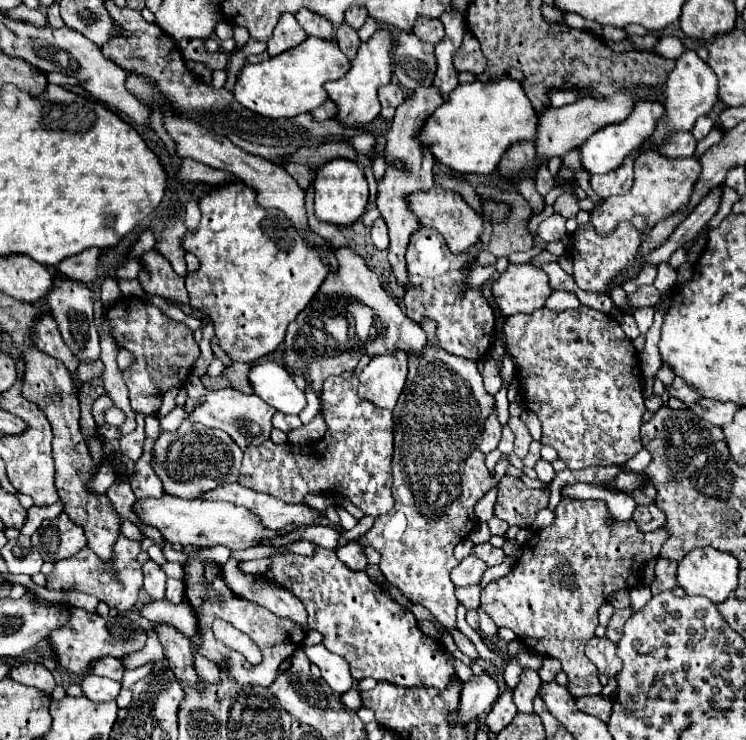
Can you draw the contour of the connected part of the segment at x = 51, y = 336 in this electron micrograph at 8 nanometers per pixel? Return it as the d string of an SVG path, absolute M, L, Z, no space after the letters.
M44 314L44 316L40 318L40 322L34 326L34 336L32 336L32 338L34 338L36 346L38 346L42 352L46 352L46 354L58 358L60 362L64 362L72 376L76 374L76 368L78 368L80 362L78 362L78 360L72 356L72 352L66 348L64 340L62 340L62 336L60 336L60 332L58 332L58 326L56 326L56 322L54 322L54 318L52 318L50 314Z

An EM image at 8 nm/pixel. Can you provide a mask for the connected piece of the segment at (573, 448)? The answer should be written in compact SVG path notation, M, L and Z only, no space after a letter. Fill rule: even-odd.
M588 306L564 312L540 308L534 314L508 316L504 322L504 332L508 350L518 366L518 376L526 388L522 402L538 416L542 424L542 444L552 446L570 470L624 464L642 450L640 426L646 412L642 376L636 348L632 340L626 338L620 322Z

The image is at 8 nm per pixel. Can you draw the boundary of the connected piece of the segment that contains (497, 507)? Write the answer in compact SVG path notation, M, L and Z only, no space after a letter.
M502 476L498 482L498 500L494 504L494 516L508 522L510 526L530 528L538 510L546 508L550 490L528 488L520 478Z

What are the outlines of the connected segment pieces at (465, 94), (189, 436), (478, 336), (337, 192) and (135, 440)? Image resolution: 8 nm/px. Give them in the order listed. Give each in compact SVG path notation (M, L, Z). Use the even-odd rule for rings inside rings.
M508 76L490 82L460 84L450 100L432 114L420 134L430 144L434 158L460 174L492 174L504 152L518 142L534 142L538 134L538 114L522 84Z
M188 418L176 432L162 432L154 444L150 466L164 484L166 494L180 498L198 498L202 492L232 484L238 480L242 450L224 430L210 430L208 426L194 426Z
M420 226L410 238L410 246L406 250L408 262L408 284L406 284L406 316L414 322L422 322L422 318L430 318L436 322L436 338L442 350L468 358L472 362L482 360L492 342L494 342L494 310L488 300L482 296L482 286L496 272L494 266L480 266L472 254L454 256L446 250L446 242L436 230L426 230ZM464 266L470 266L468 272L462 272Z
M334 158L318 168L314 178L314 210L320 220L348 226L362 212L368 202L368 182L364 178L362 168L346 158Z
M138 424L132 434L122 438L122 454L128 456L130 460L138 460L142 456L142 446L144 446L144 426Z

